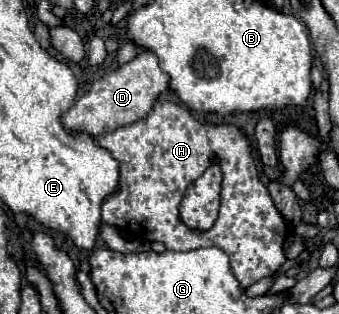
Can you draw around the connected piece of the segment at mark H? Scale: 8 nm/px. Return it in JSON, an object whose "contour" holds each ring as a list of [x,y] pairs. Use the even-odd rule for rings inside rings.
{"contour":[[[158,100],[148,116],[144,116],[142,120],[138,120],[130,126],[124,126],[110,134],[100,136],[96,140],[96,144],[100,148],[108,150],[112,154],[112,158],[120,164],[118,188],[102,204],[102,222],[106,222],[118,230],[120,230],[120,224],[124,224],[124,228],[128,228],[134,236],[140,234],[140,238],[144,238],[144,240],[162,242],[168,250],[196,250],[196,248],[206,248],[206,246],[218,246],[220,250],[224,250],[230,256],[232,272],[238,278],[240,286],[244,286],[244,288],[252,286],[260,278],[272,276],[286,262],[284,252],[282,252],[282,244],[284,244],[284,238],[288,232],[286,222],[280,216],[280,212],[276,210],[274,202],[270,200],[266,186],[260,182],[258,168],[256,168],[252,152],[250,152],[250,144],[236,126],[230,126],[230,124],[206,126],[206,124],[200,124],[198,120],[194,120],[186,106],[170,102],[170,100]],[[214,156],[218,158],[218,162],[222,166],[222,174],[224,174],[224,178],[222,178],[222,210],[220,210],[216,224],[212,226],[212,230],[190,232],[178,216],[178,206],[180,206],[182,194],[188,188],[188,184],[194,182],[196,178],[200,178],[200,174],[208,168],[208,164]]]}

